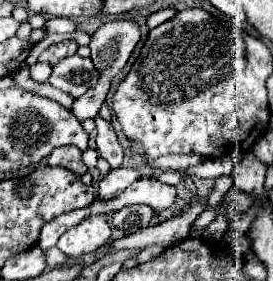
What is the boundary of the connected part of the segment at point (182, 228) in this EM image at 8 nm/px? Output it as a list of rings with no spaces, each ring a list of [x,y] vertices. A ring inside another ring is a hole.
[[[176,215],[170,221],[164,221],[160,225],[150,225],[144,231],[138,231],[134,235],[128,235],[124,239],[118,239],[112,243],[112,253],[118,249],[144,249],[148,245],[160,245],[170,247],[182,239],[188,237],[188,231],[194,223],[194,215]]]

